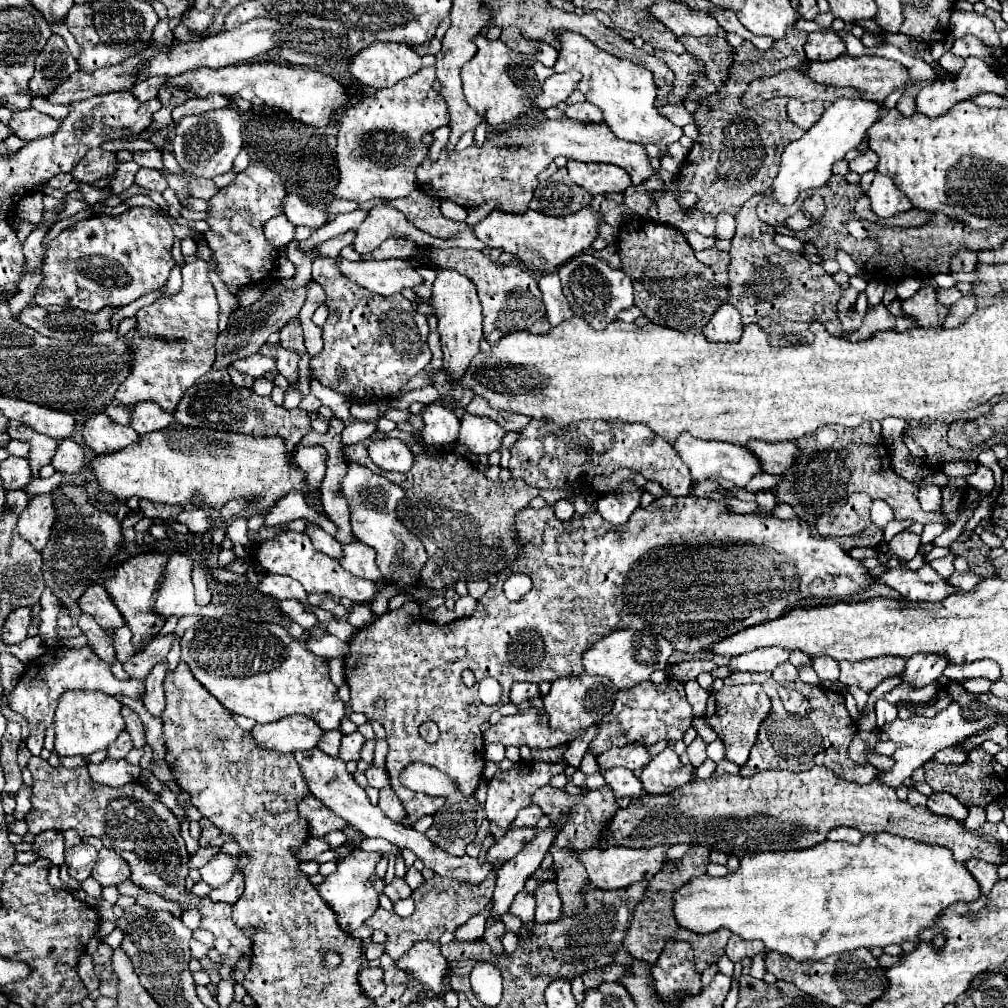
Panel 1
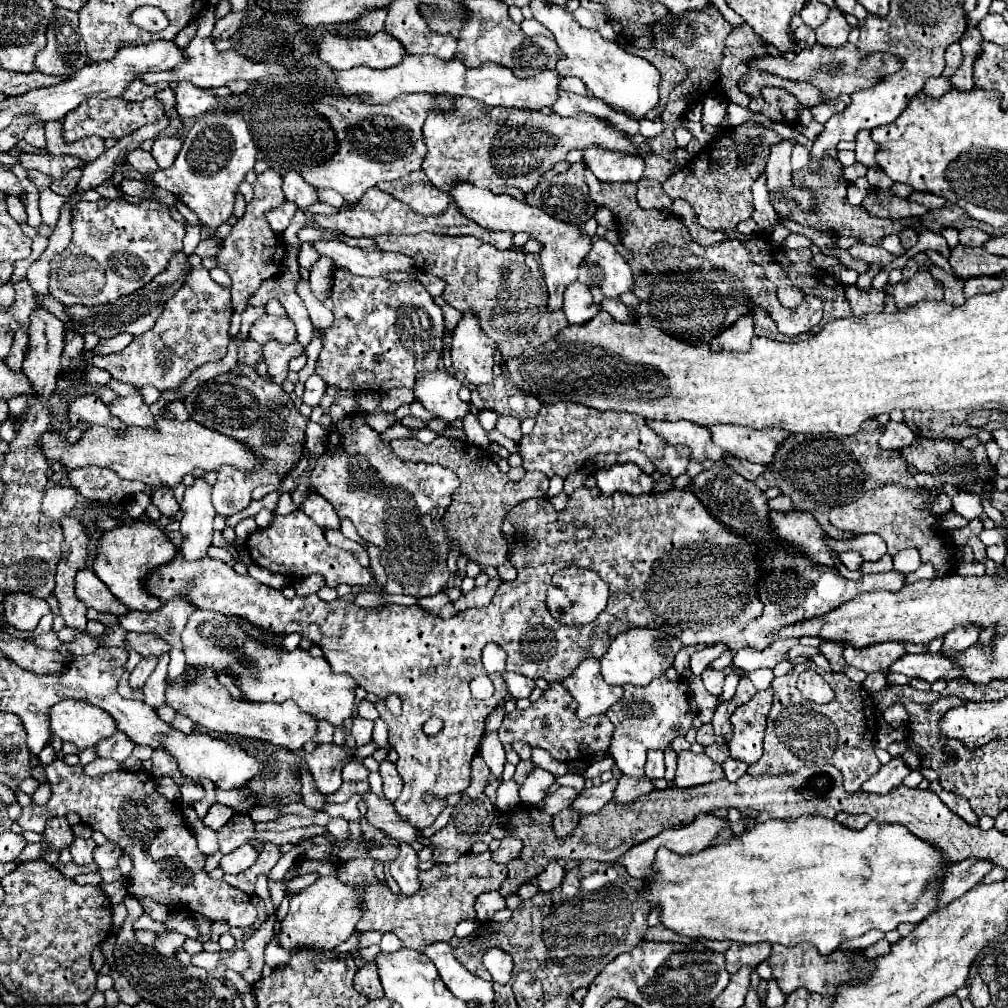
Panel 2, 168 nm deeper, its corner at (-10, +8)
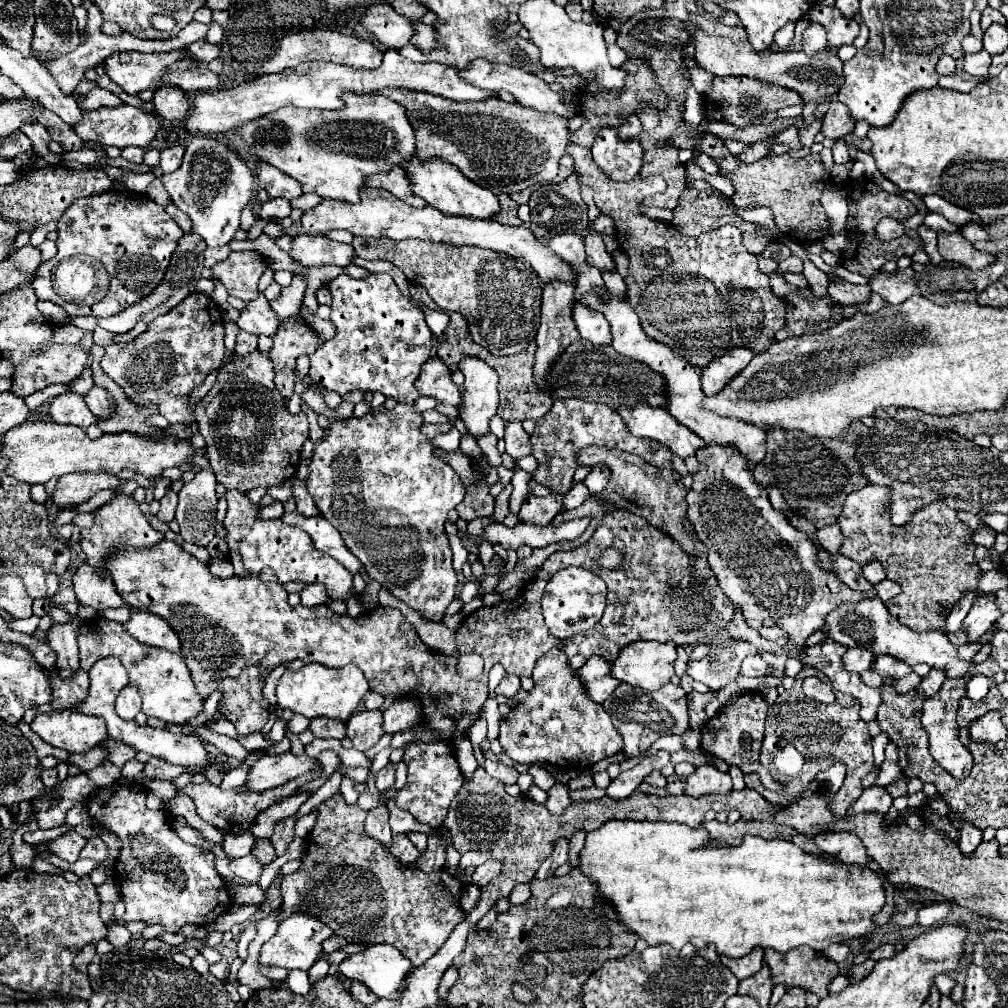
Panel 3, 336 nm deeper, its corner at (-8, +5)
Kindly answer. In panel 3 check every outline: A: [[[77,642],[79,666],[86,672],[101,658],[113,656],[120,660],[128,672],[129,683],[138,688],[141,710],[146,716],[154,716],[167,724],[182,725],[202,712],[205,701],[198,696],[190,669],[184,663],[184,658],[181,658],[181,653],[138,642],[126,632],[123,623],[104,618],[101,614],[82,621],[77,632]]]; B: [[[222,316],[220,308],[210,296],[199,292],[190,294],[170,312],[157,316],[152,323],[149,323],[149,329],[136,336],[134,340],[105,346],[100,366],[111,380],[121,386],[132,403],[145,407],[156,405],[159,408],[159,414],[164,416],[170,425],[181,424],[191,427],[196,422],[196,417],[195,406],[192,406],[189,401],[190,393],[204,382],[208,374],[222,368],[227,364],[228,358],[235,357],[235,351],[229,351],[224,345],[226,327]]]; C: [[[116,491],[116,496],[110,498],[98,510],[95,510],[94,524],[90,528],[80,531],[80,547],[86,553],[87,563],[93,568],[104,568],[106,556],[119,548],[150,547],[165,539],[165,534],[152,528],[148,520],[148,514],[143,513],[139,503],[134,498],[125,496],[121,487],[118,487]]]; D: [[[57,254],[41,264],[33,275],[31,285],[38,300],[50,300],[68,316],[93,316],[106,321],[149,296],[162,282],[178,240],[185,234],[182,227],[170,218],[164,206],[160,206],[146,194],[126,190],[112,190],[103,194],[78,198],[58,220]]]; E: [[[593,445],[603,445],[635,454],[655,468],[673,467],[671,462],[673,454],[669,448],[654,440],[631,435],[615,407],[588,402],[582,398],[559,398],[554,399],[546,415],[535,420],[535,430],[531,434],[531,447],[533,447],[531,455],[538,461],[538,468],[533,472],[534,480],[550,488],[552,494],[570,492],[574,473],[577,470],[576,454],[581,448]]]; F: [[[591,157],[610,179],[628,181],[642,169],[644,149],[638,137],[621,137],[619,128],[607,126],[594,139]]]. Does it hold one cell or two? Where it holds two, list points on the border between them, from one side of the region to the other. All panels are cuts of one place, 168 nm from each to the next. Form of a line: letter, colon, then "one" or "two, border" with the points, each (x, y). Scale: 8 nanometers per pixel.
A: one
B: one
C: one
D: one
E: one
F: one

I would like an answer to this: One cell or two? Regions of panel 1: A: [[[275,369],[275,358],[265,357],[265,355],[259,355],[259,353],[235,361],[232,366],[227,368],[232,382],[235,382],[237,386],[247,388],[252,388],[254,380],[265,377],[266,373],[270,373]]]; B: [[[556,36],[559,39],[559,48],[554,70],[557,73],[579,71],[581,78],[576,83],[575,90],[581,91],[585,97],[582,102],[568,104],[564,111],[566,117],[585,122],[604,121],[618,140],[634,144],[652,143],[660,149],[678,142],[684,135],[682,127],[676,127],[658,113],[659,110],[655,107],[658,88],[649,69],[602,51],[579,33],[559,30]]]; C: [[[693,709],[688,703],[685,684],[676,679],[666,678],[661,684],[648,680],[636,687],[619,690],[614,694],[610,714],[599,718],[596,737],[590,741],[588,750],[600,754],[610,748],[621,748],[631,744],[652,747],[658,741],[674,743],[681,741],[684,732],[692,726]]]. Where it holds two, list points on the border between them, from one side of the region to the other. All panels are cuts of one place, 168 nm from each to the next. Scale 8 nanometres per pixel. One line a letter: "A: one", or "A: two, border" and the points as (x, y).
A: two, border (230, 366), (242, 372), (254, 379)
B: two, border (585, 100), (589, 100), (601, 111), (603, 120)
C: one

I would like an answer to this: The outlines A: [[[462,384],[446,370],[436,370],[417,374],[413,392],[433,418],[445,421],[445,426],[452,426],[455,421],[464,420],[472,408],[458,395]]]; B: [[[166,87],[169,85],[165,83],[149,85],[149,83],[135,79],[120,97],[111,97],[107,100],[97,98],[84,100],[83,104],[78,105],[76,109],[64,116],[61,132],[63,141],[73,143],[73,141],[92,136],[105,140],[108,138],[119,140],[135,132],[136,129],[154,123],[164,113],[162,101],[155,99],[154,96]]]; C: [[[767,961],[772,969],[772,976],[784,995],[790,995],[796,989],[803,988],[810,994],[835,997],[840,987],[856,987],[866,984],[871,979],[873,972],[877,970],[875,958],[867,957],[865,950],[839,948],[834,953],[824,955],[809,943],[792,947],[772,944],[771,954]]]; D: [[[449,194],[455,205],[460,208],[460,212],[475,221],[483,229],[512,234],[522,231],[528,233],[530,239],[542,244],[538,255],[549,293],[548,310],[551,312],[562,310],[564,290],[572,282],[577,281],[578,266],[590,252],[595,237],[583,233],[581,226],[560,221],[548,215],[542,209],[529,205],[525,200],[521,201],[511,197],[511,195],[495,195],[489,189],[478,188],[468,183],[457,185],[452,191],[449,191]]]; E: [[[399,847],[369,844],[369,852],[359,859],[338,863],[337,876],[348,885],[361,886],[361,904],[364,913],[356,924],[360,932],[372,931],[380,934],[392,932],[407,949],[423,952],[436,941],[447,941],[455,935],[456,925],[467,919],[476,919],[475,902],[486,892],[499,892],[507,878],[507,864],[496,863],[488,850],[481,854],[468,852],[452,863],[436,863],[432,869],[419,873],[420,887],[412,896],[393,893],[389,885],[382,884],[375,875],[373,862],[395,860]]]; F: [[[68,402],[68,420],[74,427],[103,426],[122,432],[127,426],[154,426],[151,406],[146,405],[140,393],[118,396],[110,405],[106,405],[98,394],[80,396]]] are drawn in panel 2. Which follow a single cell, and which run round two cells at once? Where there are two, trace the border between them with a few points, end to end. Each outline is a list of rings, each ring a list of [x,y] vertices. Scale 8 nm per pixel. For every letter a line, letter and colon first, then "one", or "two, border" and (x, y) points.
A: one
B: two, border (153, 97), (151, 96), (139, 101), (121, 98)
C: one
D: one
E: one
F: two, border (108, 405), (107, 408), (126, 426)

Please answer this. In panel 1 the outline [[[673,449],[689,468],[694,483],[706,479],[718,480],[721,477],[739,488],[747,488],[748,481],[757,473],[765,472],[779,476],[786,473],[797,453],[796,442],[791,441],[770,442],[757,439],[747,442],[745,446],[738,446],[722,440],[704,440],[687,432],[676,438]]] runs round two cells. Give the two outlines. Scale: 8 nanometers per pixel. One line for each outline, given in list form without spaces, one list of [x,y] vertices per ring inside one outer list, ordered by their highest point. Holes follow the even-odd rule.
[[[683,432],[674,441],[673,449],[689,468],[694,483],[706,481],[706,479],[718,480],[721,477],[731,481],[735,487],[747,488],[751,477],[762,472],[758,458],[749,453],[745,446],[725,443],[722,440],[704,440]]]
[[[751,440],[745,449],[758,458],[762,472],[779,476],[792,466],[797,453],[796,442],[791,441]]]

